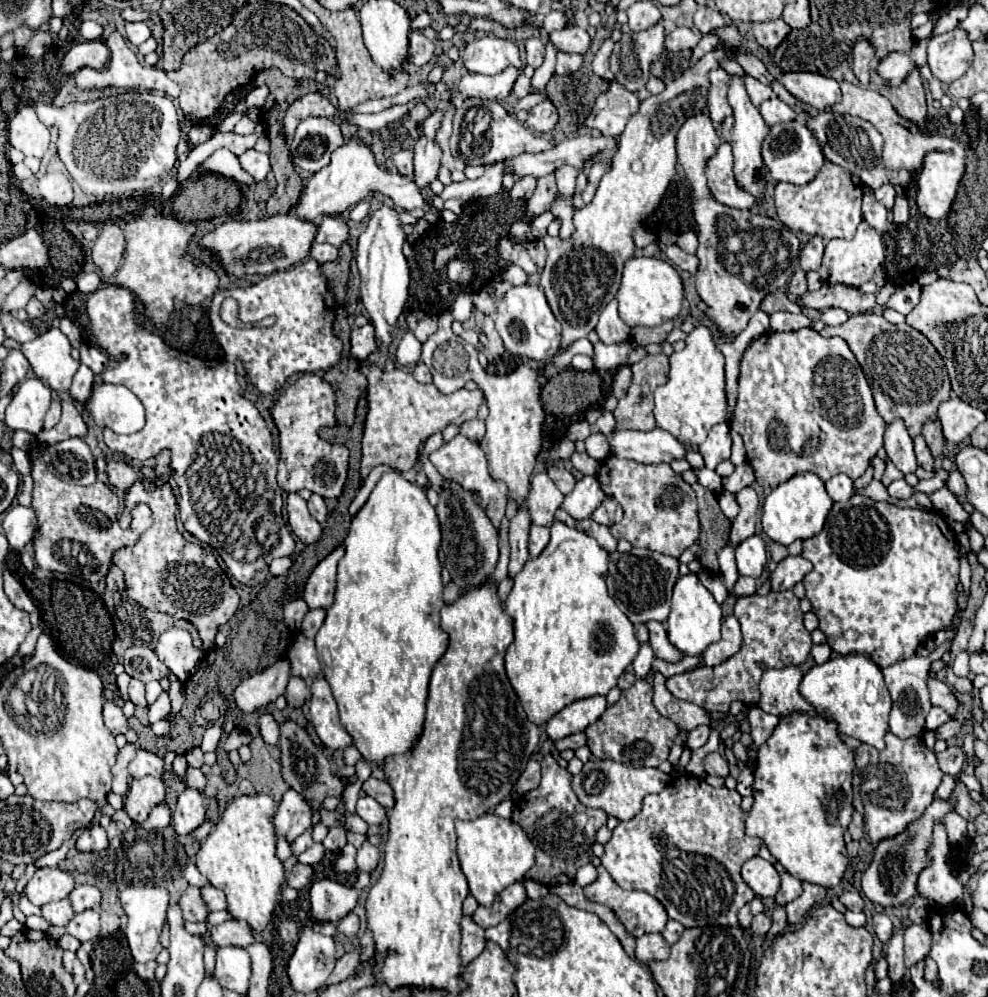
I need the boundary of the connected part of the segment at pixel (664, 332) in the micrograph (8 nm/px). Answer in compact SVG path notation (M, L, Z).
M665 321L665 323L659 325L659 327L633 327L633 329L631 329L631 339L633 339L637 345L663 343L673 327L675 327L673 321Z

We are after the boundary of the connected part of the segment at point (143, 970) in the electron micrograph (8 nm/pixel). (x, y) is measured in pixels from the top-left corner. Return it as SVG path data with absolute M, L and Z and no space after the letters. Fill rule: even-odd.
M149 961L149 963L135 963L133 969L135 973L145 979L145 981L153 981L155 979L155 967L157 967L157 961Z

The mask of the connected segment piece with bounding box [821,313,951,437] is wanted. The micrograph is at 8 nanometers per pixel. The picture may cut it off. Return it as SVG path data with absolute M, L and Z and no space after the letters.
M857 313L851 315L843 325L825 327L821 335L839 335L847 341L865 371L877 411L885 423L901 419L909 435L917 437L925 423L937 421L937 407L941 401L949 399L951 385L941 355L923 333L909 327L907 323L893 325L877 313Z

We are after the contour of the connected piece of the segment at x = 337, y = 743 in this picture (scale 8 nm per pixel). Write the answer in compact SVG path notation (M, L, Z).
M319 677L311 683L311 723L319 739L325 747L331 749L345 749L351 745L351 735L345 731L345 727L339 721L337 703L331 695L329 683Z

